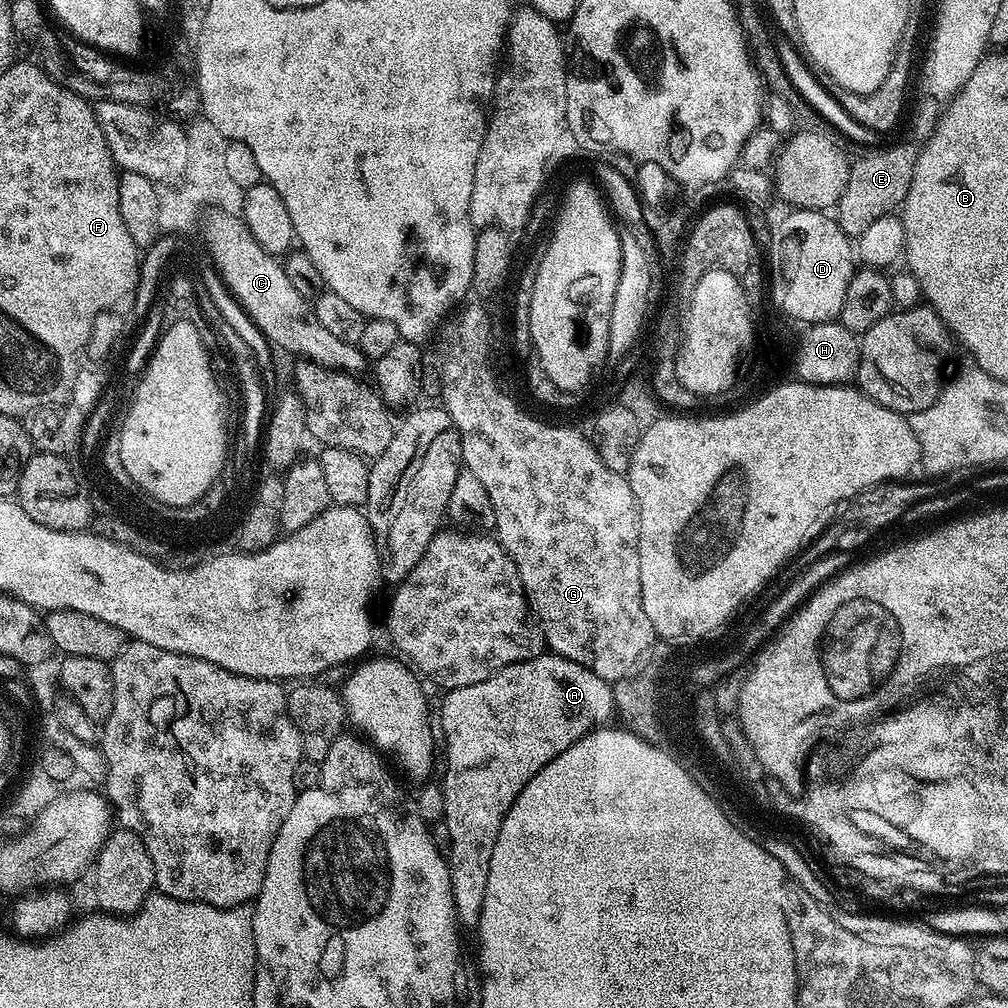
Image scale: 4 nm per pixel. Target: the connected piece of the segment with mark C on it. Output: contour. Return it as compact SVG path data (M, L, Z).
M247 230L234 237L227 247L215 253L214 263L220 269L226 286L242 302L250 318L264 332L272 336L284 347L293 348L302 358L312 360L323 368L333 368L335 372L360 374L366 365L366 357L359 347L350 342L342 342L335 334L330 334L322 322L318 322L316 309L298 290L294 290L290 278L286 278L283 263L271 256Z

